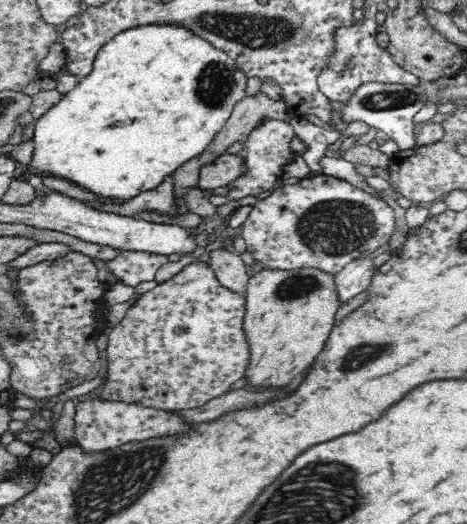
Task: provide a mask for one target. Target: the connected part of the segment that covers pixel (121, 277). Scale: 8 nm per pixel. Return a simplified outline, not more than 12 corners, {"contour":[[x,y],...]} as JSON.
{"contour":[[120,250],[105,262],[116,283],[154,280],[164,254]]}

